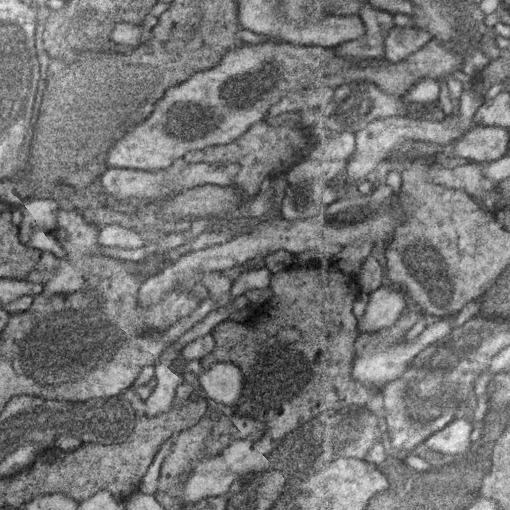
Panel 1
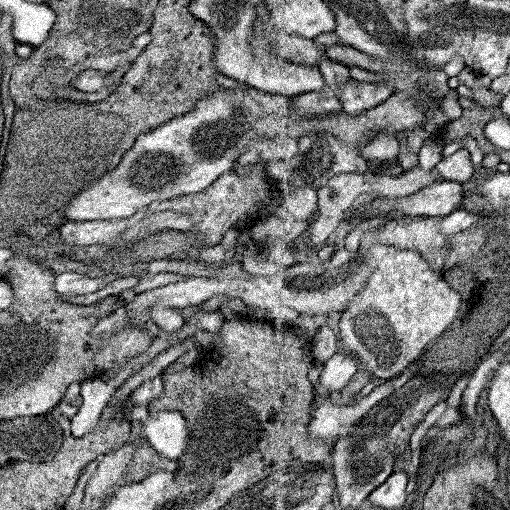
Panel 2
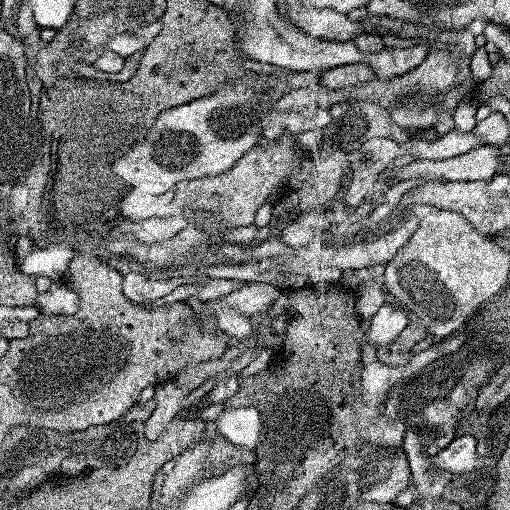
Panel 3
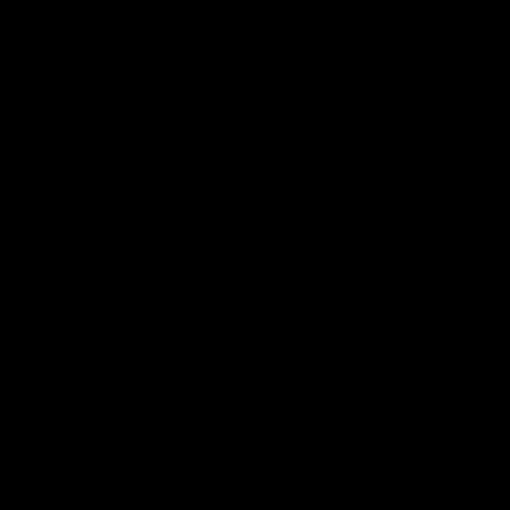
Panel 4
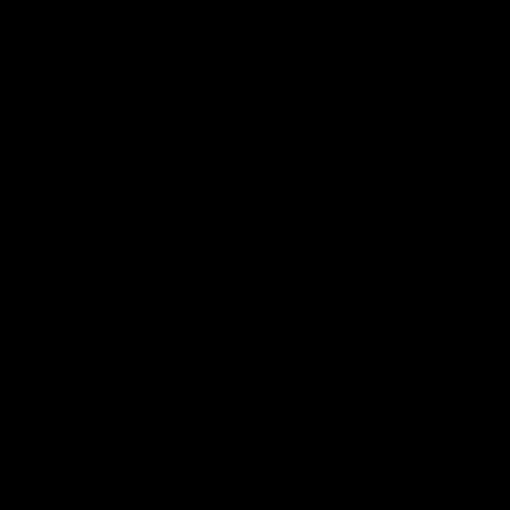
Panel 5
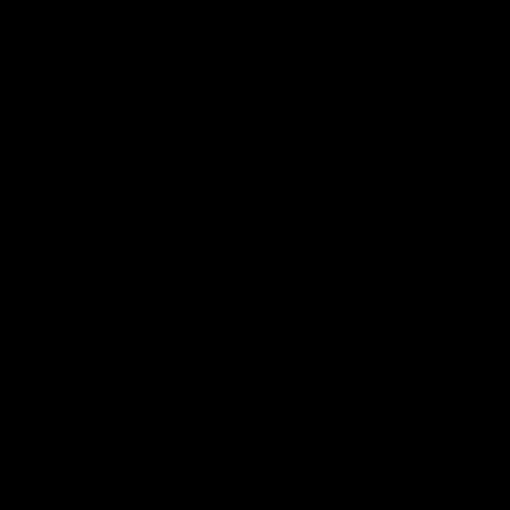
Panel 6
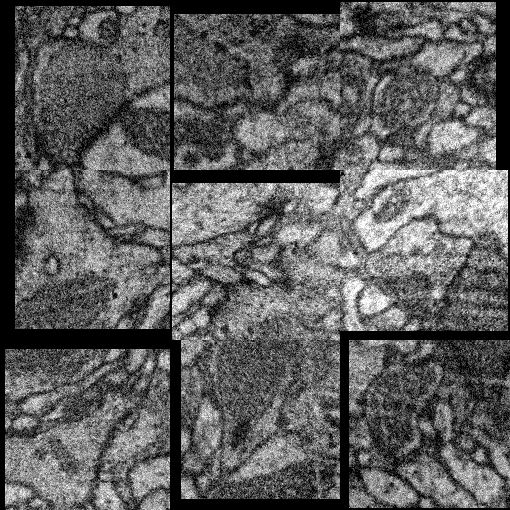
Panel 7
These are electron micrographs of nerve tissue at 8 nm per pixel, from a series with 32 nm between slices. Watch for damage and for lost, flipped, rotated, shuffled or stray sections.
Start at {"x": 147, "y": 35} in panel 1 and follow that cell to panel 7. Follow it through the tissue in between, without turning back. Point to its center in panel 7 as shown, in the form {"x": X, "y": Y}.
{"x": 103, "y": 27}

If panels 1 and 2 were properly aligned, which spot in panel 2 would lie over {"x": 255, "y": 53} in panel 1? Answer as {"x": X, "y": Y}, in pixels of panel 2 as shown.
{"x": 226, "y": 98}

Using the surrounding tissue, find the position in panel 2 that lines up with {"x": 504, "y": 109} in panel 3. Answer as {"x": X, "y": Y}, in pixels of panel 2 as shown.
{"x": 470, "y": 147}

